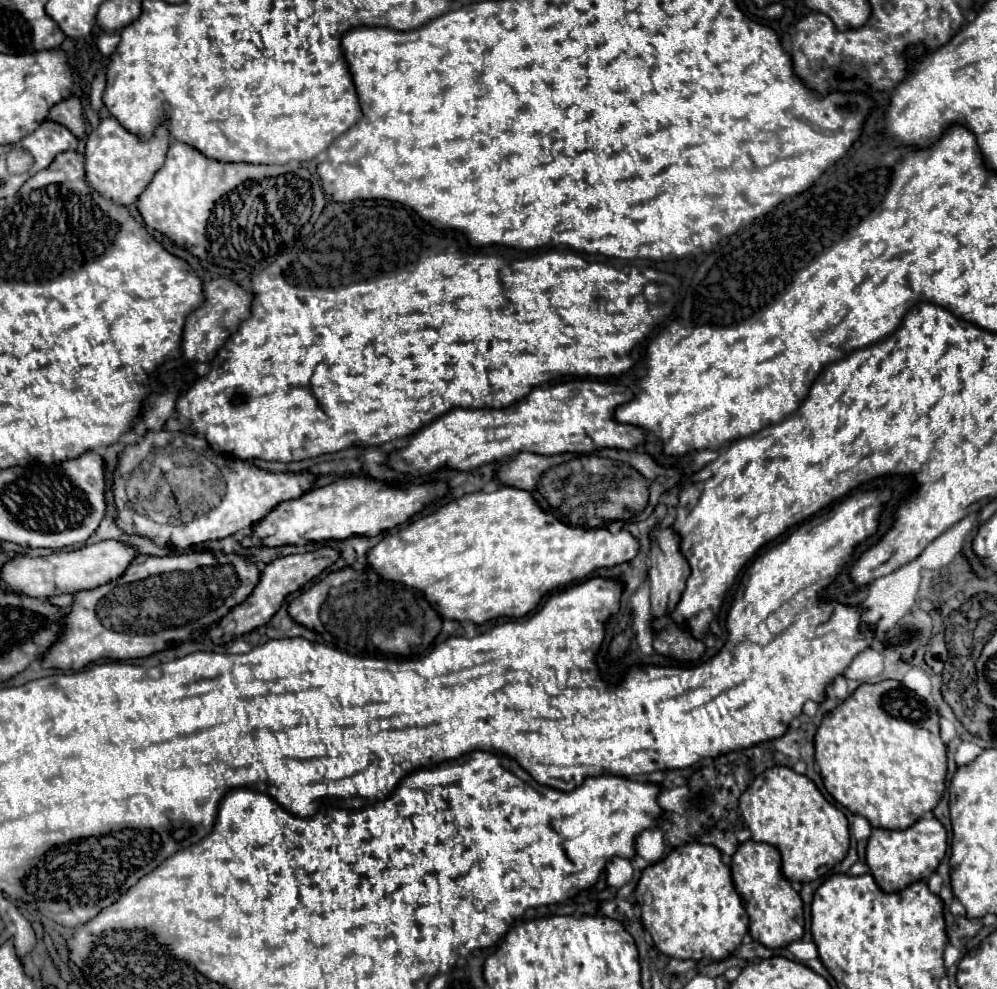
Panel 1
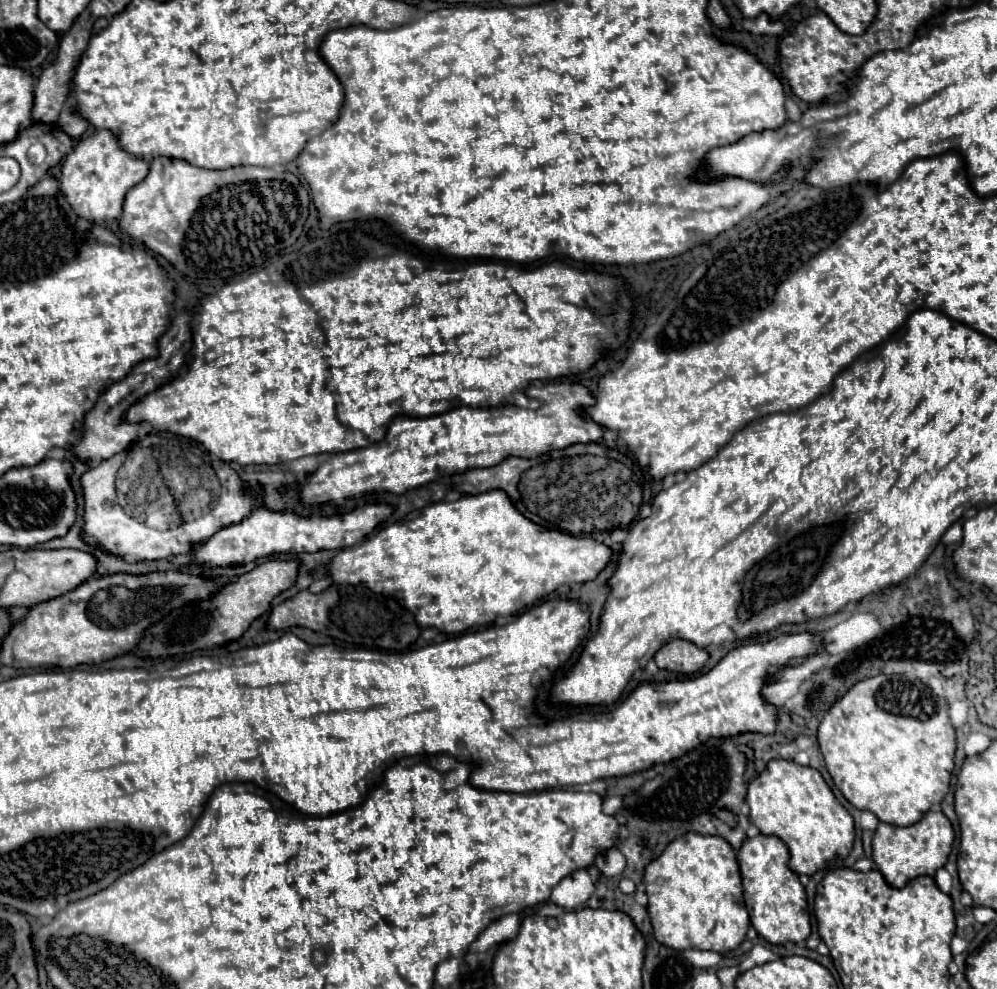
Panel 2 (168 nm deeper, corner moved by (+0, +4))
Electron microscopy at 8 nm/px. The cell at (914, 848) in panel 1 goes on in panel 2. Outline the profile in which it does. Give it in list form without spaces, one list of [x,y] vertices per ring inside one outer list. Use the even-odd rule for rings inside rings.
[[[927,811],[921,821],[909,827],[895,827],[887,823],[879,823],[873,837],[873,861],[877,869],[883,873],[885,881],[891,887],[901,889],[907,881],[921,875],[935,875],[947,863],[955,833],[949,819],[941,811]]]

